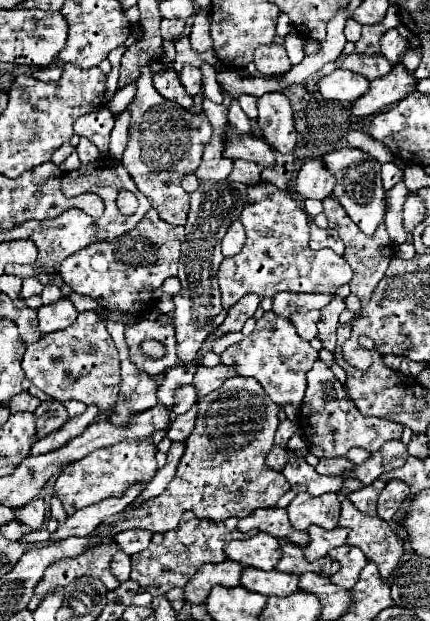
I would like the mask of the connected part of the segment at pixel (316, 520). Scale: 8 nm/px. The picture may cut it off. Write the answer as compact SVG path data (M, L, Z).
M302 492L290 502L286 512L296 530L306 530L310 524L332 530L338 524L340 500L336 494L322 494L312 498L310 494Z

